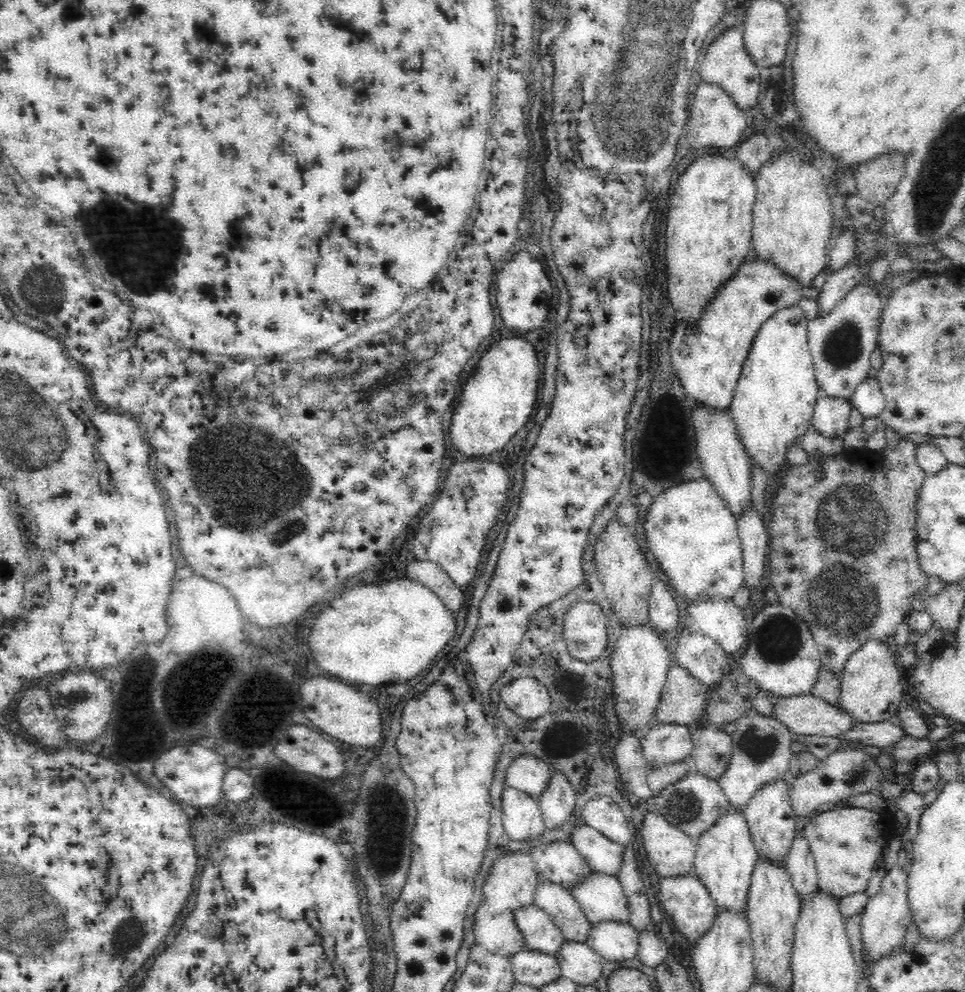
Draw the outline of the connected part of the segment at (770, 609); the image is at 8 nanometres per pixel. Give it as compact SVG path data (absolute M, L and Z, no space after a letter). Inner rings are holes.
M767 604L749 622L748 644L741 655L741 666L744 674L757 684L760 691L788 698L812 694L821 658L808 625L786 607Z

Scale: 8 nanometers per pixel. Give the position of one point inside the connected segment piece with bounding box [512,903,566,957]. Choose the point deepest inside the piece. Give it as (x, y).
(538, 931)

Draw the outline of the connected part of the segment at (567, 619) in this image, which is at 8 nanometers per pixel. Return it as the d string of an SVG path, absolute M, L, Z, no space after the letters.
M578 599L566 609L563 618L563 637L570 655L583 662L598 659L607 647L608 638L607 617L603 613L603 608L596 601Z

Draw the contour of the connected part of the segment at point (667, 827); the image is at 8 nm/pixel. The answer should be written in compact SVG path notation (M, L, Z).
M651 806L647 808L642 824L644 826L640 830L638 840L648 854L650 871L659 879L676 879L677 877L688 877L692 874L697 845L694 845L692 840L688 839L678 828L664 821L664 817L654 811Z

